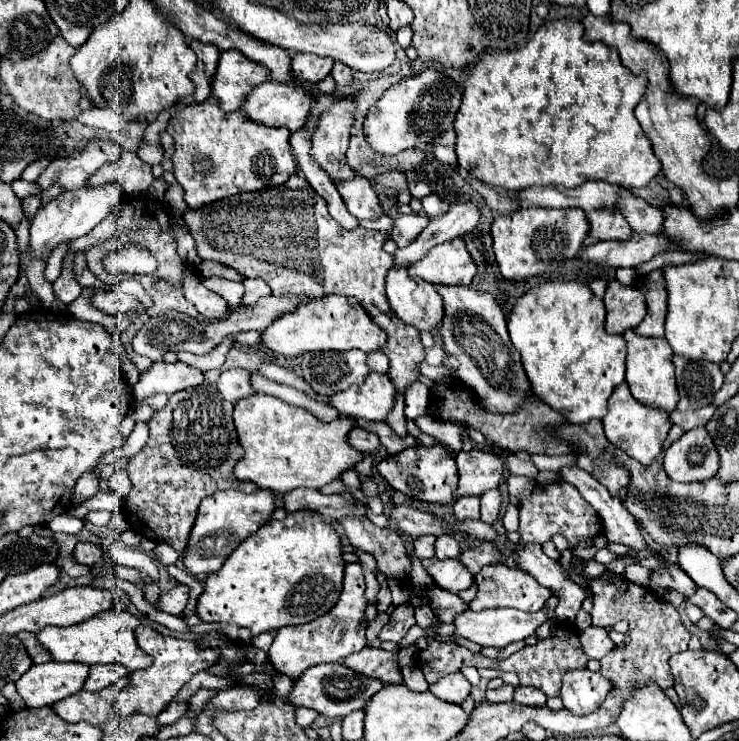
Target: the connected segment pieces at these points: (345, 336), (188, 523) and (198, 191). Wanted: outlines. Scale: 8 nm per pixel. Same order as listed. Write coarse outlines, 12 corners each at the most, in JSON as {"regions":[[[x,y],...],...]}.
{"regions":[[[347,296],[285,312],[261,332],[281,356],[373,352],[385,332]],[[217,386],[171,394],[121,512],[181,554],[243,458]],[[215,98],[169,120],[189,208],[283,186],[289,130]]]}

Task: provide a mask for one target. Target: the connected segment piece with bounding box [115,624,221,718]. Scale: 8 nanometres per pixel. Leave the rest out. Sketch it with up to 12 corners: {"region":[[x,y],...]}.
{"region":[[135,630],[153,666],[129,674],[121,718],[159,716],[195,672],[217,664],[219,648]]}

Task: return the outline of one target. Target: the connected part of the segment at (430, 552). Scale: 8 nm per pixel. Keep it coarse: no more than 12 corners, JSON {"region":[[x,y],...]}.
{"region":[[421,536],[415,546],[419,560],[435,556],[435,536]]}

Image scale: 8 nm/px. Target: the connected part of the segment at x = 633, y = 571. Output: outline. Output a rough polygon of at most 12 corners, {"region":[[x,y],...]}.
{"region":[[639,564],[625,566],[625,578],[649,586],[651,570]]}

